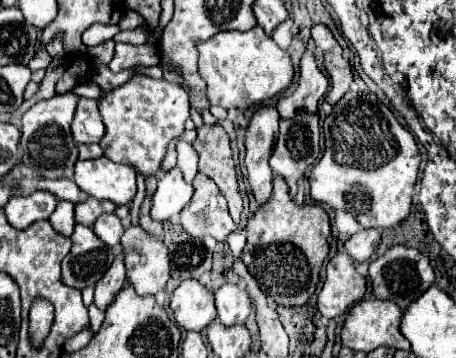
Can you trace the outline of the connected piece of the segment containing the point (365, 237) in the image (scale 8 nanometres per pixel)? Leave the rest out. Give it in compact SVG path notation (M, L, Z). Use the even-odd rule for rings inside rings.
M363 229L345 241L345 251L355 261L369 261L381 241L381 229Z

